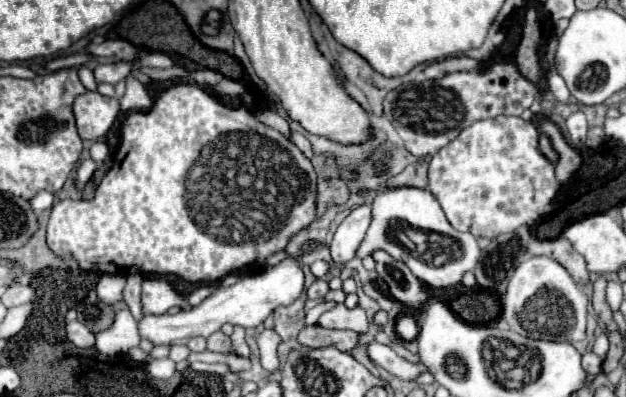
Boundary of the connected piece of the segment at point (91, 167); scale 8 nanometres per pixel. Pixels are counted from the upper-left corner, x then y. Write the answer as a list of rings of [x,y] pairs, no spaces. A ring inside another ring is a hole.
[[[93,160],[81,162],[79,168],[77,168],[77,186],[83,188],[83,184],[89,182],[89,178],[93,176],[93,172],[95,172],[95,162]]]

